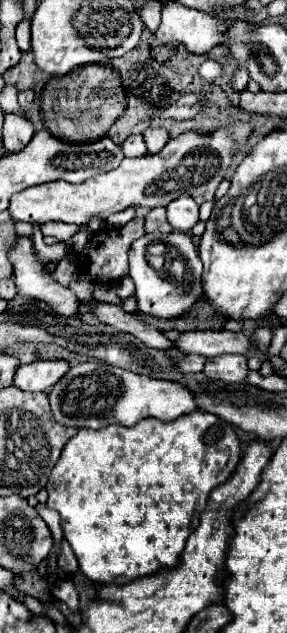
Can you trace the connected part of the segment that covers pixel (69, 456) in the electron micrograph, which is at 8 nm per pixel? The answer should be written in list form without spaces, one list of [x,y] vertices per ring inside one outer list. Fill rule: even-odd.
[[[194,410],[192,414],[184,414],[184,416],[180,416],[172,422],[162,422],[162,420],[156,420],[156,418],[144,418],[132,428],[126,428],[126,426],[120,426],[120,424],[110,424],[110,426],[100,428],[100,430],[80,428],[78,434],[68,440],[68,444],[62,450],[60,460],[52,468],[52,474],[50,474],[50,480],[48,480],[48,486],[46,486],[46,490],[48,490],[48,508],[60,512],[60,520],[62,520],[60,524],[62,524],[62,530],[64,530],[64,538],[70,542],[82,572],[92,582],[98,582],[98,584],[126,584],[126,582],[132,582],[132,580],[138,580],[138,578],[144,578],[144,576],[150,576],[150,574],[158,574],[164,568],[172,568],[172,566],[176,566],[176,562],[180,562],[186,540],[188,540],[190,532],[196,530],[200,514],[204,512],[204,506],[208,502],[208,494],[232,476],[238,460],[240,460],[240,440],[236,436],[232,424],[224,422],[222,418],[216,418],[216,414],[208,414],[208,412],[202,412],[202,410]]]

